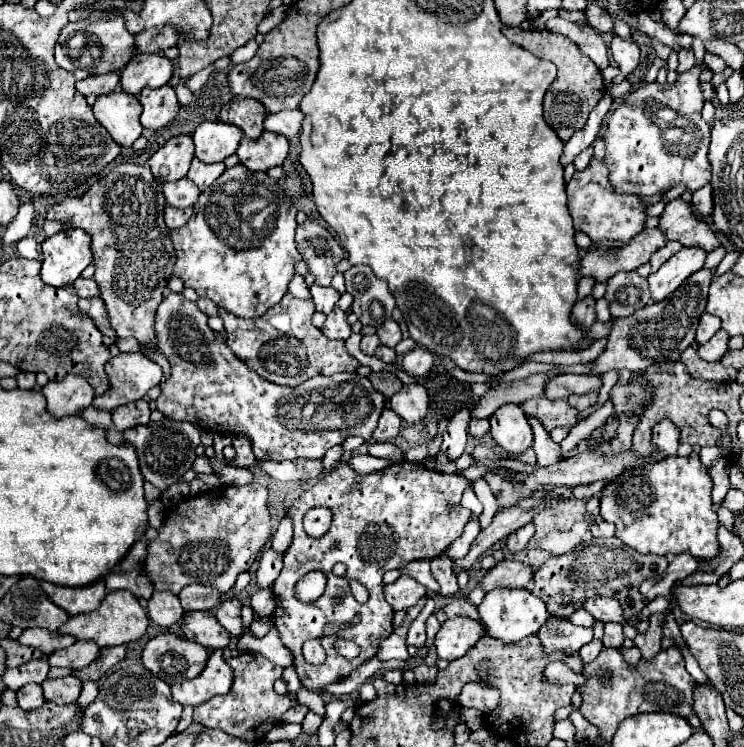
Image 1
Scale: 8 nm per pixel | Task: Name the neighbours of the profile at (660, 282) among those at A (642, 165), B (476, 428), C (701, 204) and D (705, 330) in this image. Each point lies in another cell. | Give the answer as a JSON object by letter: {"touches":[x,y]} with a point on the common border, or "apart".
{"A":"apart","B":"apart","C":"apart","D":"apart"}

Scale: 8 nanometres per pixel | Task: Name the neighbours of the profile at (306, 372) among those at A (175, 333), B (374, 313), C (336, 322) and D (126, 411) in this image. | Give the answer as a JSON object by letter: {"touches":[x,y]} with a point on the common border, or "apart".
{"A":{"touches":[278,383]},"B":"apart","C":{"touches":[330,337]},"D":"apart"}

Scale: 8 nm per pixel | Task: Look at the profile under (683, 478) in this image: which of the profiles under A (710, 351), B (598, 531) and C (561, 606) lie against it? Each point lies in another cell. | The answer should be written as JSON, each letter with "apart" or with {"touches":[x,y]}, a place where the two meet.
{"A":"apart","B":{"touches":[610,523]},"C":{"touches":[638,551]}}

